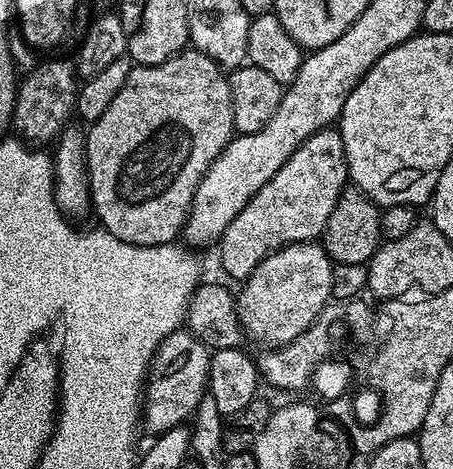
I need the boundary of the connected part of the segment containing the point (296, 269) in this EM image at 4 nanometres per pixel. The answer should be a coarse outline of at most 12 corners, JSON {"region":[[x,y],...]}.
{"region":[[319,242],[265,257],[236,295],[243,334],[294,341],[332,299]]}

